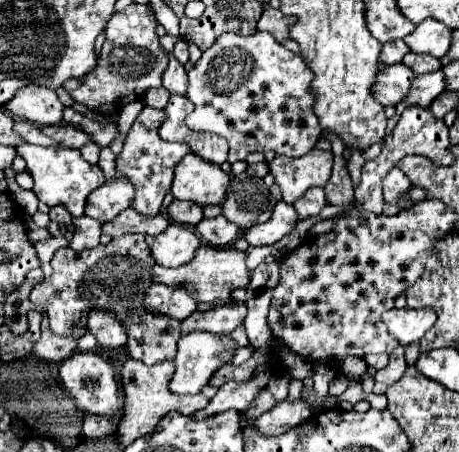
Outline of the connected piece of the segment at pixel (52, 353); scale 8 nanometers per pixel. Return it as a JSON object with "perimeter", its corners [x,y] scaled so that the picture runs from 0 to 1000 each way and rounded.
{"perimeter":[[[94,706],[89,710],[89,750],[72,768],[72,790],[129,803],[129,799],[142,799],[146,790],[155,790],[155,781],[163,777],[163,763],[168,763],[168,750],[159,750],[159,746],[115,741],[107,728],[107,710]]]}

